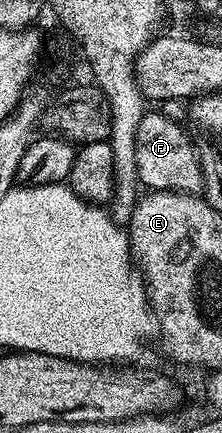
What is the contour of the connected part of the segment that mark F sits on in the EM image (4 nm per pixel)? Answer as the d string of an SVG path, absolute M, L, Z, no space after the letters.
M150 110L145 113L136 130L135 144L139 178L147 189L155 192L191 194L203 191L202 167L198 161L198 149L191 133L185 127L183 128L172 117L165 116L162 112Z

